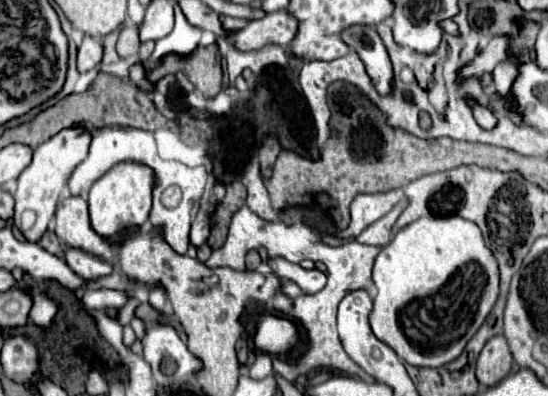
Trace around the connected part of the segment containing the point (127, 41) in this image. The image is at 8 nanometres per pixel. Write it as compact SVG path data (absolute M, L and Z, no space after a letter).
M127 24L121 28L119 40L117 40L117 54L121 58L135 58L139 52L139 34L135 24Z

